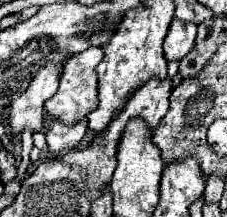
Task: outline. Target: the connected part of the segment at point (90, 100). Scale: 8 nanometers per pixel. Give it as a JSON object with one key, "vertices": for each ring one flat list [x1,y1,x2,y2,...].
{"vertices":[[98,46,98,48,88,48,88,50,80,52,78,56,70,58,66,62,62,78,60,78,60,88,46,102,46,106,44,106,46,112,52,118,56,118,56,120,60,120,60,122,64,122,68,126,74,126,74,124,78,124,82,118,86,118,98,106,98,76,96,76,96,66,100,64,102,56,104,56,104,50,102,50,102,46]]}

